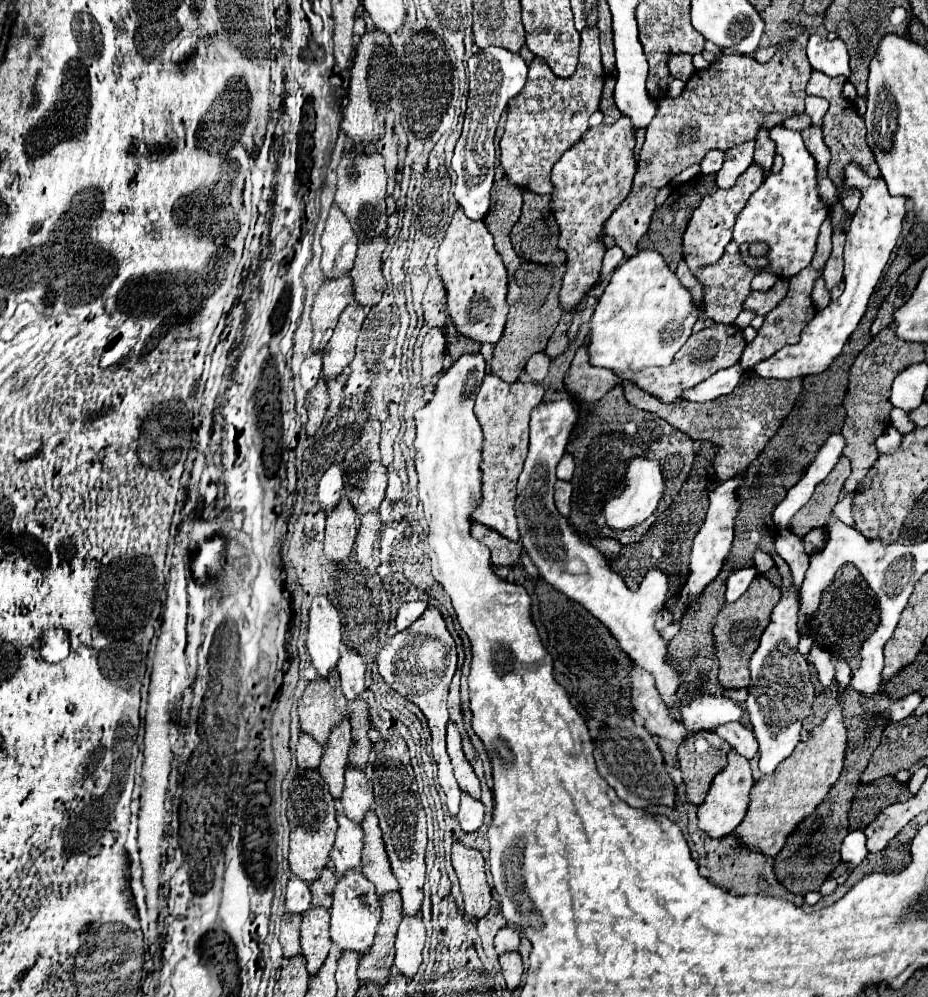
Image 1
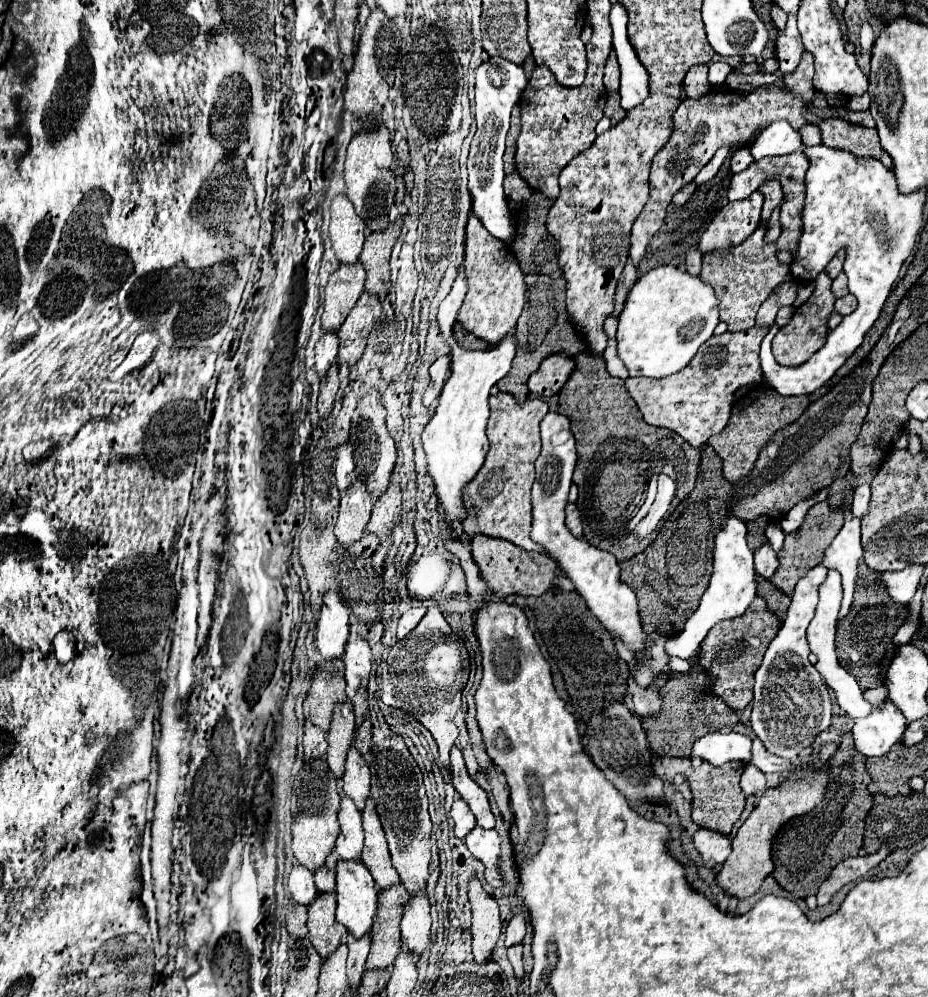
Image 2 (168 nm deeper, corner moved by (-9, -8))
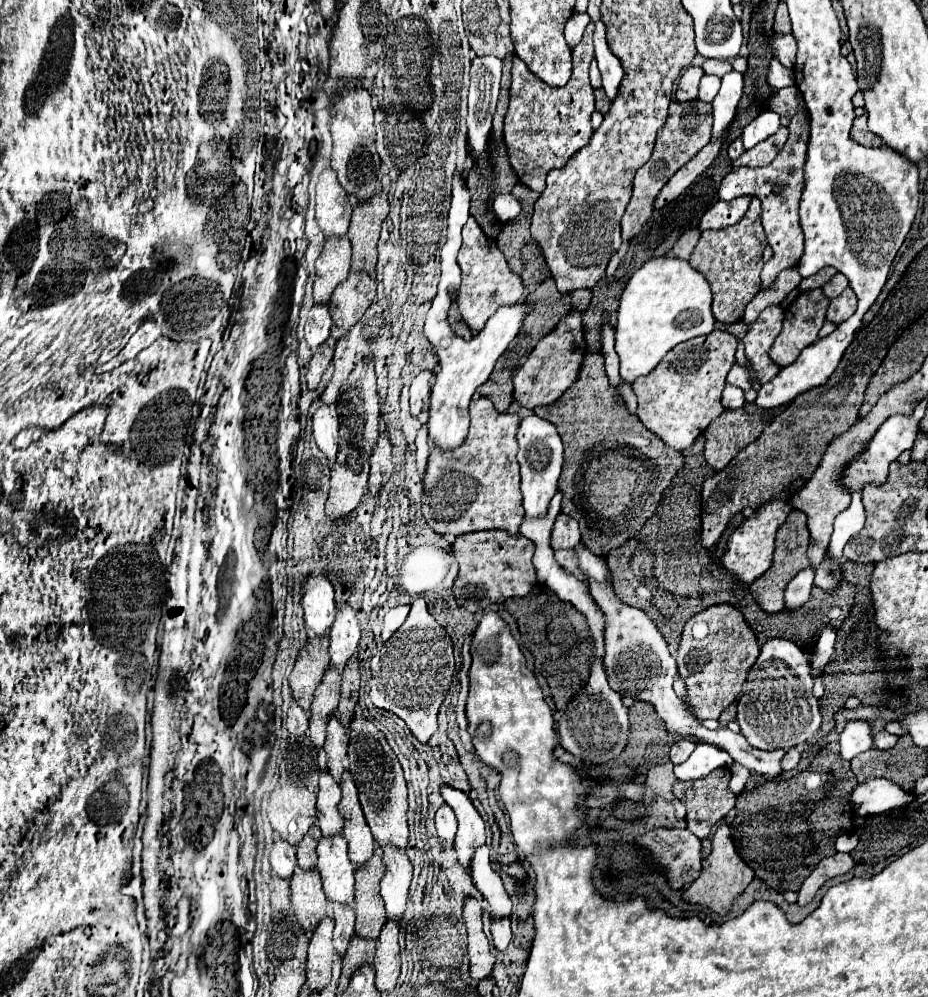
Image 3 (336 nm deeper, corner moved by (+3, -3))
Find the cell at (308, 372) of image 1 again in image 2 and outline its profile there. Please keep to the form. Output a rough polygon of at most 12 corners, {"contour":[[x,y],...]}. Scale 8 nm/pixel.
{"contour":[[326,332],[316,344],[316,374],[324,378],[338,352],[338,336]]}

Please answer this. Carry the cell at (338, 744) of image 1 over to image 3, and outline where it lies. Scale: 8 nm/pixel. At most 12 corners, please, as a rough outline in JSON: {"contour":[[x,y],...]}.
{"contour":[[330,667],[314,691],[310,739],[320,749],[340,699],[340,671]]}

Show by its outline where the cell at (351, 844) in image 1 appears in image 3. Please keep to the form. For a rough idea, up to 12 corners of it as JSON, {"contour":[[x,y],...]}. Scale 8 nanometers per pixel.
{"contour":[[320,773],[318,827],[326,837],[342,831],[340,787]]}

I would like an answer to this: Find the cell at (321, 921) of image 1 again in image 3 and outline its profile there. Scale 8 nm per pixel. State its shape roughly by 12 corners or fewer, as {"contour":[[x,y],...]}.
{"contour":[[296,867],[292,907],[306,935],[326,915],[318,869]]}

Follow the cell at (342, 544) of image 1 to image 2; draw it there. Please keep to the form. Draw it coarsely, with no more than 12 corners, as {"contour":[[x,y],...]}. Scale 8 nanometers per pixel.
{"contour":[[356,480],[340,500],[334,528],[350,548],[364,534],[374,500]]}

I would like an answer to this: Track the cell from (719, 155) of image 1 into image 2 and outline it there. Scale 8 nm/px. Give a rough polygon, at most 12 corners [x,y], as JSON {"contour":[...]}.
{"contour":[[740,148],[730,158],[732,174],[752,164],[748,148]]}

